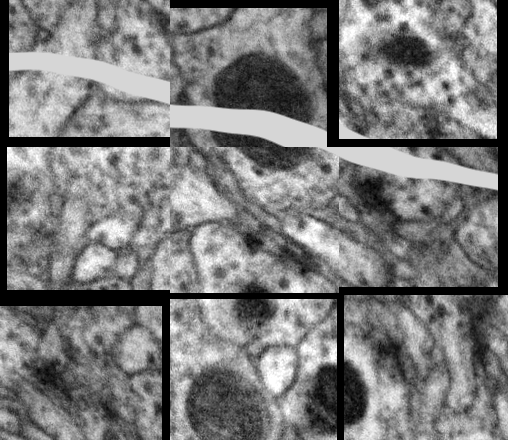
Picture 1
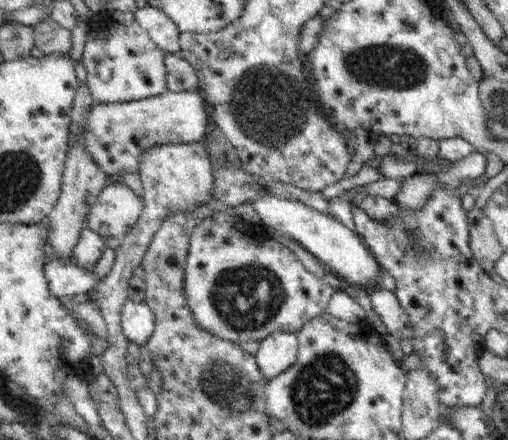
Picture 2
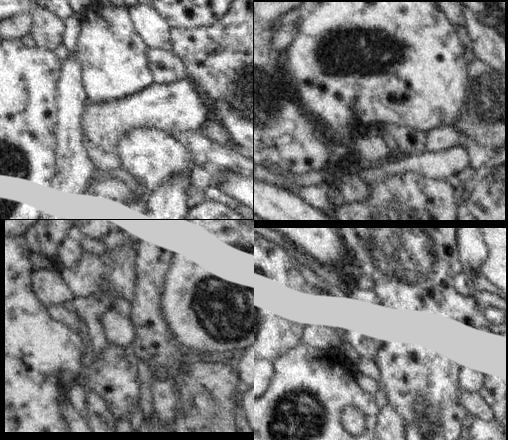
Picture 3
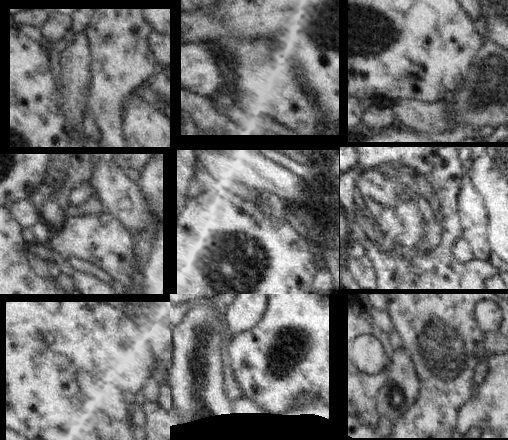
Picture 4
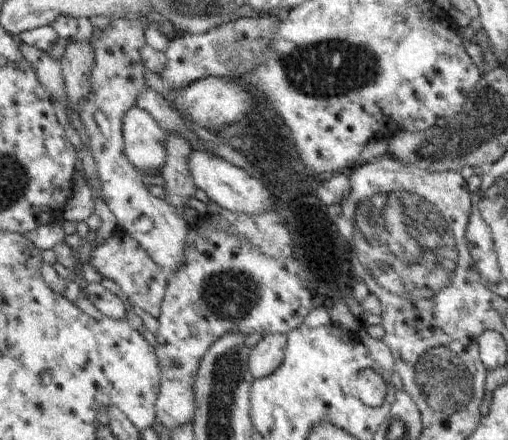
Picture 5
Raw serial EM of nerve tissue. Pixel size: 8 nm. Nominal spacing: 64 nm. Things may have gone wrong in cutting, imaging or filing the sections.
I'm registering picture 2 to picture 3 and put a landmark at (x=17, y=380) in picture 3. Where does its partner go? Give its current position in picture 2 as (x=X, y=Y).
(x=32, y=371)

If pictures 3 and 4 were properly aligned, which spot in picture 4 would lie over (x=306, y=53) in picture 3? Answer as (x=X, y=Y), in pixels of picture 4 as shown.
(x=319, y=19)

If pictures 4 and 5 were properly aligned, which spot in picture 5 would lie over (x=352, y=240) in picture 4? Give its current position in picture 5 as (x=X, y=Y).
(x=362, y=276)

